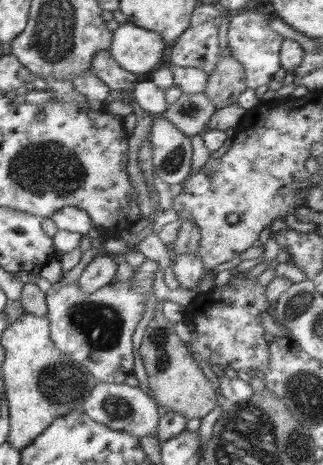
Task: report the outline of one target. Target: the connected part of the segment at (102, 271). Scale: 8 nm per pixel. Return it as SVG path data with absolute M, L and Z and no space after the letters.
M97 254L97 256L86 266L80 280L75 286L84 294L93 294L96 290L108 285L117 274L117 263L109 256Z

